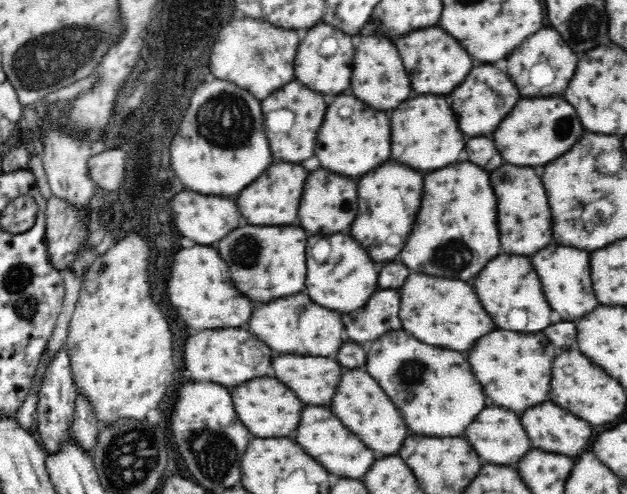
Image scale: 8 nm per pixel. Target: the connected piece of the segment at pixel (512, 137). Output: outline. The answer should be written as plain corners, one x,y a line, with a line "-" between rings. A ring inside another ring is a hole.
559,94
555,96
529,96
521,98
511,114
499,124
495,132
495,142
503,158
517,166
541,166
563,156
573,148
573,144
583,136
585,128
575,112
575,108

